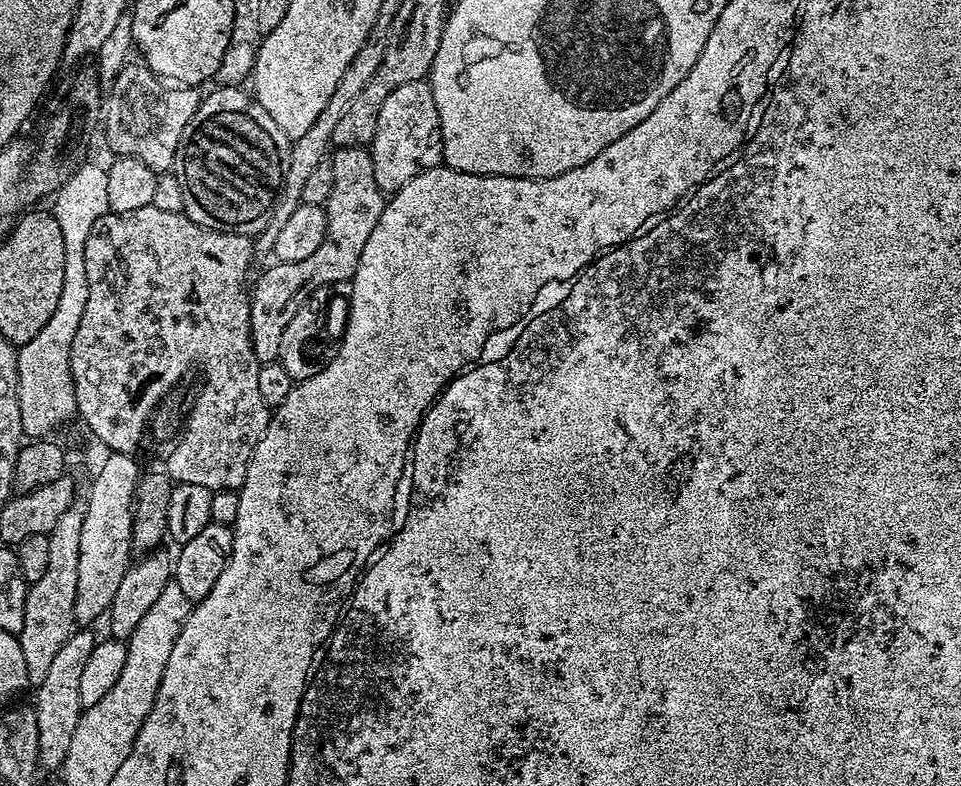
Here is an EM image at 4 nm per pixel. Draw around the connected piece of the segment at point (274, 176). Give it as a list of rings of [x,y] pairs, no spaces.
[[[217,87],[216,92],[212,92],[209,96],[205,95],[200,101],[198,110],[190,118],[190,122],[186,126],[186,130],[180,139],[180,151],[178,153],[178,175],[180,185],[182,186],[182,198],[184,199],[184,215],[191,218],[198,226],[203,228],[213,228],[216,232],[233,232],[239,236],[249,238],[255,237],[256,233],[264,228],[264,221],[268,218],[273,204],[276,202],[277,195],[284,186],[284,169],[288,167],[288,150],[290,141],[284,135],[283,130],[278,126],[278,122],[274,122],[274,118],[270,118],[270,114],[266,114],[264,107],[257,102],[251,95],[244,93],[243,87],[238,88],[221,88]]]

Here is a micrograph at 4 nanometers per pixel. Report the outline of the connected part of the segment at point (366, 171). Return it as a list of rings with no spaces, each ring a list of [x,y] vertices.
[[[367,147],[336,148],[331,153],[330,163],[334,170],[334,190],[330,190],[330,198],[326,205],[328,221],[326,222],[326,238],[310,258],[302,258],[302,262],[272,262],[268,269],[256,280],[256,285],[251,285],[250,299],[250,338],[252,349],[261,364],[274,364],[280,359],[280,347],[282,346],[282,334],[286,331],[286,325],[290,318],[298,314],[298,310],[304,304],[313,299],[312,296],[319,288],[327,284],[340,284],[351,281],[358,270],[358,262],[362,258],[362,250],[366,250],[366,241],[370,234],[374,234],[374,226],[378,226],[378,218],[382,218],[382,210],[386,203],[385,193],[380,191],[378,182],[374,182],[374,162],[371,151]]]

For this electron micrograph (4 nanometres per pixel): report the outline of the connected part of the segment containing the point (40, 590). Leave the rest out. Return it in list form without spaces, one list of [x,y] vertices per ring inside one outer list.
[[[73,502],[66,514],[62,514],[54,530],[47,535],[50,559],[46,565],[46,574],[31,581],[28,590],[18,639],[22,646],[22,658],[26,658],[28,683],[32,686],[40,684],[42,678],[46,678],[50,662],[54,662],[58,650],[62,650],[74,628],[74,598],[78,590],[78,538],[82,538],[83,517],[84,504],[80,502]]]

